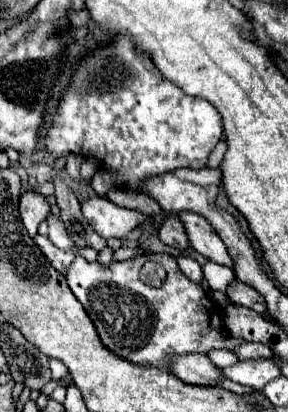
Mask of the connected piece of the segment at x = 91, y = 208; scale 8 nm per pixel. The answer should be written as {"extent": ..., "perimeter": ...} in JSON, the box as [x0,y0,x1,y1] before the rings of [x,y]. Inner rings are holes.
{"extent":[82,196,144,238],"perimeter":[[[102,196],[86,200],[82,204],[82,214],[86,216],[88,224],[104,238],[122,238],[144,220],[144,214],[140,214],[138,210],[116,206]]]}

